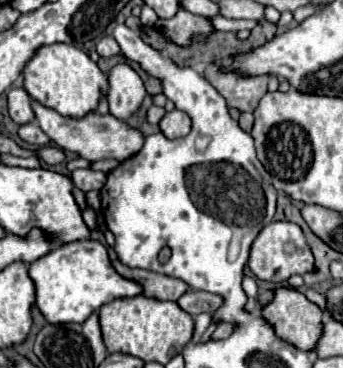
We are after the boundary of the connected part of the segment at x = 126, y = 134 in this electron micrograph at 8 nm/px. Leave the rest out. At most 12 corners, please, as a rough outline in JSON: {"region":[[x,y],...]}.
{"region":[[32,99],[42,131],[88,161],[126,161],[140,131],[98,111],[64,117]]}

